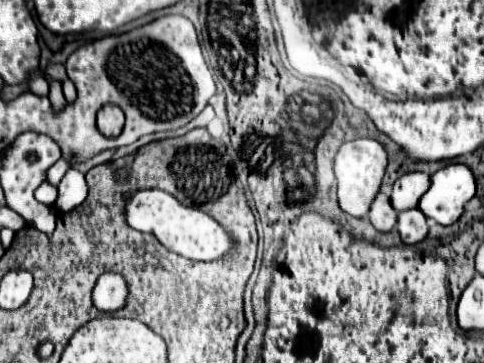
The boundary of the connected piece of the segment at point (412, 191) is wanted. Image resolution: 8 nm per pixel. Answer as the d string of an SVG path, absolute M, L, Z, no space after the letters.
M411 172L401 176L395 184L393 184L393 192L391 192L391 204L397 212L401 210L409 210L415 208L421 194L425 194L425 190L429 188L429 176L423 172Z

